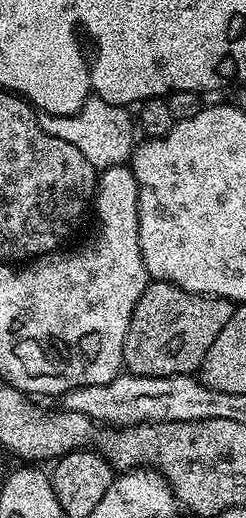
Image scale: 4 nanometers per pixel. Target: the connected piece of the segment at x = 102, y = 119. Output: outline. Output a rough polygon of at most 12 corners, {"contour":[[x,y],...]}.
{"contour":[[95,95],[74,115],[40,117],[96,170],[123,165],[134,117]]}

